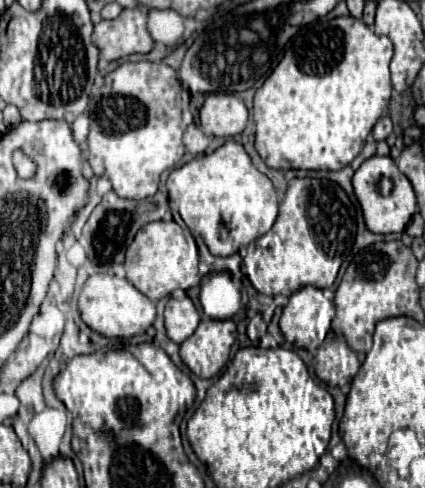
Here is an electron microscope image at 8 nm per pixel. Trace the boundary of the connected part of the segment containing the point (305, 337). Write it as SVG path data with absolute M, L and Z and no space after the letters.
M303 286L289 298L289 304L283 308L279 328L285 340L296 348L303 348L309 352L316 351L330 330L331 322L335 317L334 292L329 288L321 290L313 286Z

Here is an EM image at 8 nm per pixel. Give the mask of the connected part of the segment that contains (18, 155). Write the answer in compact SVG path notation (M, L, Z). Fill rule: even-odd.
M21 150L13 152L13 164L15 164L19 178L33 178L35 176L37 164L29 156L25 156L25 152L21 152Z

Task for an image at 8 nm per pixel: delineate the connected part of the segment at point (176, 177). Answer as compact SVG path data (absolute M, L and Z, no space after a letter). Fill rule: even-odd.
M227 140L211 154L203 154L167 178L169 202L177 206L183 222L193 234L199 234L213 256L231 256L239 248L263 236L277 218L279 198L271 180L261 174L247 156L245 148Z

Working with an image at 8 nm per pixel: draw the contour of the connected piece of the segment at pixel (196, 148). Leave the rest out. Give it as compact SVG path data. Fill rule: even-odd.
M195 124L187 126L185 134L183 134L183 142L185 142L185 148L189 154L197 156L197 154L203 154L209 146L209 138L203 134L203 130Z

